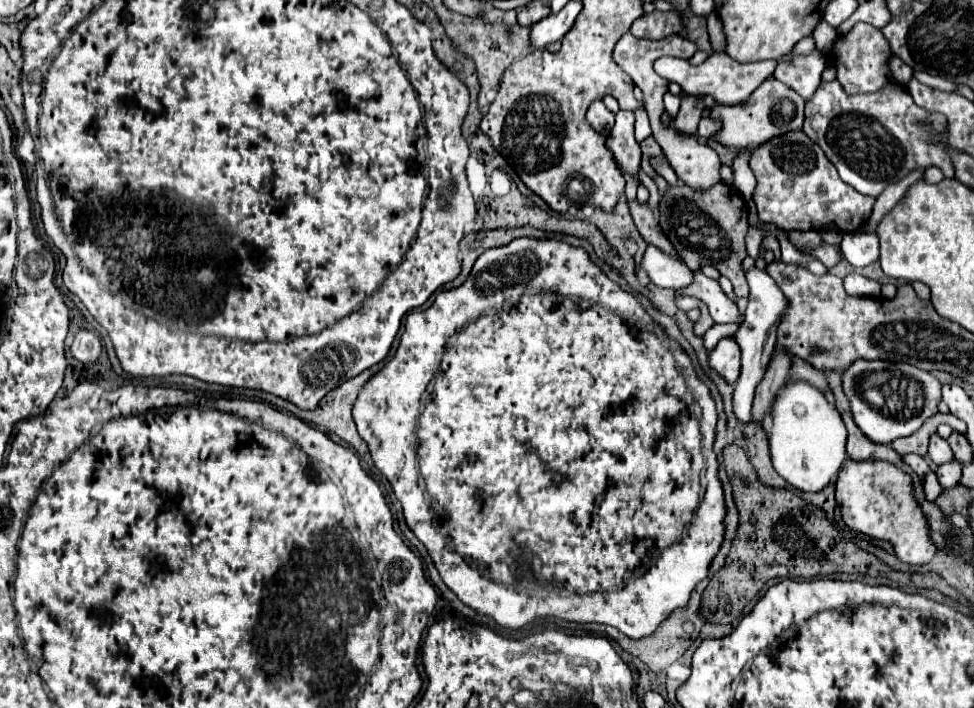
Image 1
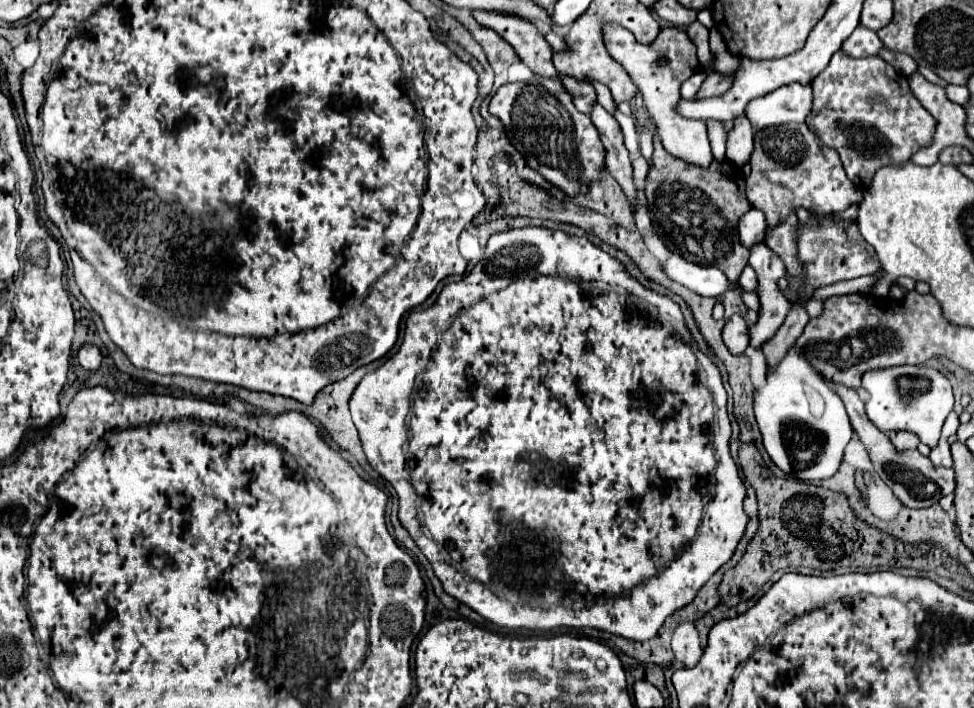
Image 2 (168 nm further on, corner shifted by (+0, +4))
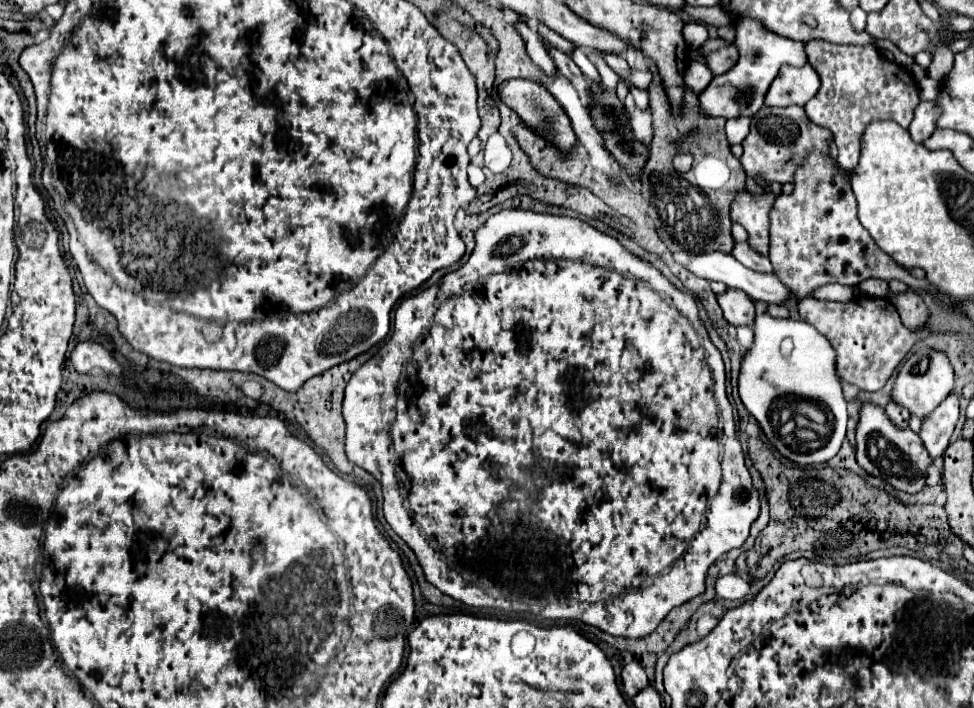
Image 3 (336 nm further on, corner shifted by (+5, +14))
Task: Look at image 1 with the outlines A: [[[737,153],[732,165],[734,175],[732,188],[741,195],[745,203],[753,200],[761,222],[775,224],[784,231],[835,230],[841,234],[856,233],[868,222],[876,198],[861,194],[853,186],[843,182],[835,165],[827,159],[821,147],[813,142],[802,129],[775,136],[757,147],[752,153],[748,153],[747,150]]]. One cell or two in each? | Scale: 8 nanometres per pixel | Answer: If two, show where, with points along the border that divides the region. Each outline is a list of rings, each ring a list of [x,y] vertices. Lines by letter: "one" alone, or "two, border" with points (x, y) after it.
A: two, border (750, 153), (747, 162), (755, 178), (752, 198)

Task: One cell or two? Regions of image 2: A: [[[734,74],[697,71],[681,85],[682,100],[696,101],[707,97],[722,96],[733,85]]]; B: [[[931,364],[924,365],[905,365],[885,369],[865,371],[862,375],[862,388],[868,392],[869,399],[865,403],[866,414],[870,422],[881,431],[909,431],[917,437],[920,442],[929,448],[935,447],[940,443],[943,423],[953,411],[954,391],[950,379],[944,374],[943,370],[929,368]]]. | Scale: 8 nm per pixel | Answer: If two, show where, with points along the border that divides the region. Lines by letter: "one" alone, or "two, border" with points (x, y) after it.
A: two, border (708, 72), (696, 93), (697, 98)
B: one

